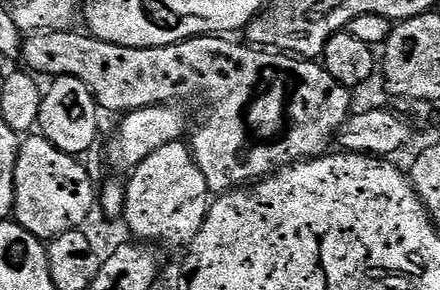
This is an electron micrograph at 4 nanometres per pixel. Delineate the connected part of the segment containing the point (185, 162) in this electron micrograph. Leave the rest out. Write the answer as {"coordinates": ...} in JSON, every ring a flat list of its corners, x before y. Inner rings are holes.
{"coordinates":[[184,141,163,144,143,164,139,164,127,178,125,188,125,212,123,222,129,225,129,230,134,234,134,239,142,243,160,244,162,247,169,246,188,247,190,242,203,228,205,218,209,215,211,205,211,191,207,180,203,180,203,172,199,172,199,164,193,159,193,151]]}

